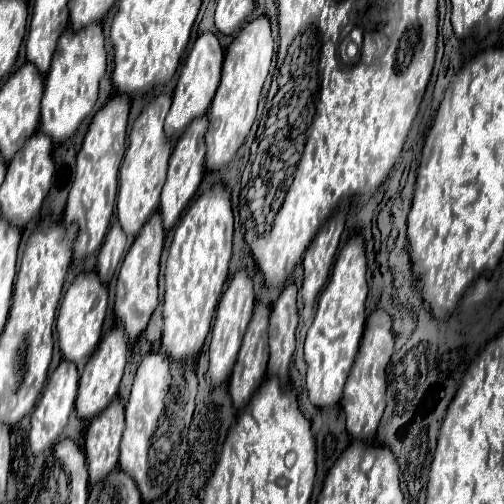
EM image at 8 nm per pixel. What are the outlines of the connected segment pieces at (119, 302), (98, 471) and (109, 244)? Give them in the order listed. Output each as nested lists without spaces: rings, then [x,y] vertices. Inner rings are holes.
[[[154,213],[138,237],[134,239],[130,251],[124,257],[124,263],[118,273],[118,287],[116,287],[116,303],[114,311],[116,317],[124,323],[124,329],[130,337],[130,341],[136,341],[136,337],[146,329],[156,305],[158,305],[158,271],[160,271],[160,255],[164,247],[164,227],[160,213]]]
[[[118,397],[100,417],[92,417],[86,429],[84,453],[88,461],[90,485],[102,481],[118,465],[118,445],[124,431],[124,405]]]
[[[112,221],[108,233],[106,233],[106,239],[100,247],[100,253],[98,253],[98,273],[100,273],[100,281],[102,283],[108,283],[116,271],[116,265],[120,263],[122,259],[122,253],[124,253],[124,247],[126,247],[126,235],[124,231],[120,229],[120,225],[116,221]]]

